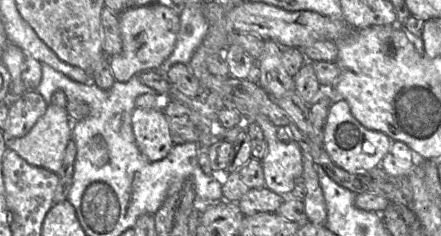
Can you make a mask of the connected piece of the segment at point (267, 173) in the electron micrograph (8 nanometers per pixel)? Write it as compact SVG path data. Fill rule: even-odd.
M259 114L254 118L254 122L263 131L267 142L267 151L261 160L265 178L265 187L274 193L291 197L291 192L298 182L302 182L303 174L303 152L296 142L283 143L277 137L277 128L265 115Z

